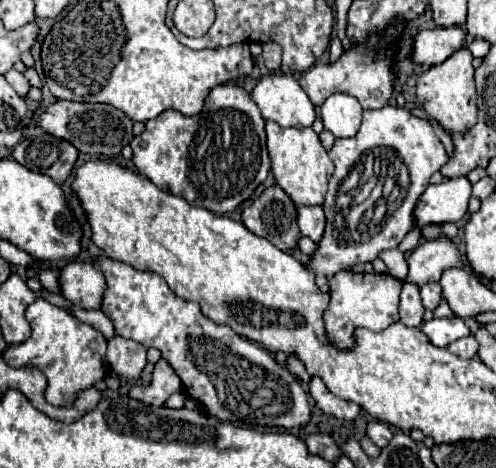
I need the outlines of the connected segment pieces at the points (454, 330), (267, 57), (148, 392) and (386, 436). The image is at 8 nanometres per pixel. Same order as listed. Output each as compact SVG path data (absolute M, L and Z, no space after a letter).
M453 316L453 318L433 318L431 322L425 322L421 330L427 334L427 338L435 346L449 346L451 342L467 336L467 324L459 316Z
M277 42L263 44L263 60L265 60L265 68L269 72L279 70L279 66L281 66L281 46Z
M159 360L155 364L151 384L149 386L141 386L141 384L133 386L129 390L129 396L137 398L149 406L163 406L165 400L175 392L183 392L181 380L165 360Z
M373 420L373 422L367 426L367 436L369 436L379 448L383 448L383 446L387 446L389 440L393 438L393 432L391 432L389 424Z

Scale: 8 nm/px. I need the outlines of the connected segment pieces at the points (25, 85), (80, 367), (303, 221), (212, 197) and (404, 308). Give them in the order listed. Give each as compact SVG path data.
M9 70L9 72L5 74L5 78L7 78L9 84L17 90L17 94L27 96L27 92L29 92L29 82L27 82L27 78L25 78L21 72L17 72L17 70Z
M37 298L33 304L29 304L25 310L25 318L31 324L31 338L23 344L9 346L3 352L3 358L13 368L39 368L49 380L49 386L45 390L45 398L49 400L49 404L73 404L81 388L91 388L97 380L103 380L109 370L109 362L105 360L107 340L99 330L79 322L77 318L69 316L63 308L47 302L45 298Z
M297 206L299 228L303 236L309 236L313 242L319 242L325 230L325 214L321 206Z
M223 84L213 88L199 116L181 116L177 110L163 110L145 126L145 132L131 142L137 170L157 188L213 214L235 210L269 174L265 120L249 92L239 86Z
M405 282L401 292L401 304L399 304L399 318L405 326L421 326L423 322L423 304L419 298L419 288L415 284Z

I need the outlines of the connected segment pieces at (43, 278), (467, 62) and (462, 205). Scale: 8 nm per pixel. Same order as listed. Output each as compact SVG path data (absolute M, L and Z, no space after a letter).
M43 268L43 270L39 272L39 282L43 284L43 288L45 288L45 290L49 290L49 292L53 292L53 294L61 294L59 276L57 276L55 272L51 272L51 270Z
M467 46L453 52L445 62L431 66L417 80L417 102L435 118L447 132L465 132L477 122L473 56Z
M463 178L445 180L441 184L429 184L415 206L415 224L445 224L459 222L467 214L467 202L471 198L471 182Z

